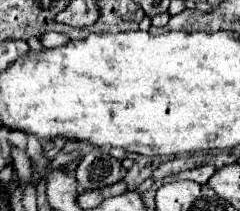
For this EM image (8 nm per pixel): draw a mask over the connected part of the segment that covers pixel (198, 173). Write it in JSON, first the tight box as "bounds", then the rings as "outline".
{"bounds":[180,164,216,184],"outline":[[[206,164],[206,166],[194,168],[194,170],[186,170],[186,172],[180,172],[180,176],[182,176],[182,180],[194,180],[194,182],[206,184],[214,172],[216,172],[216,168],[214,168],[212,164]]]}

